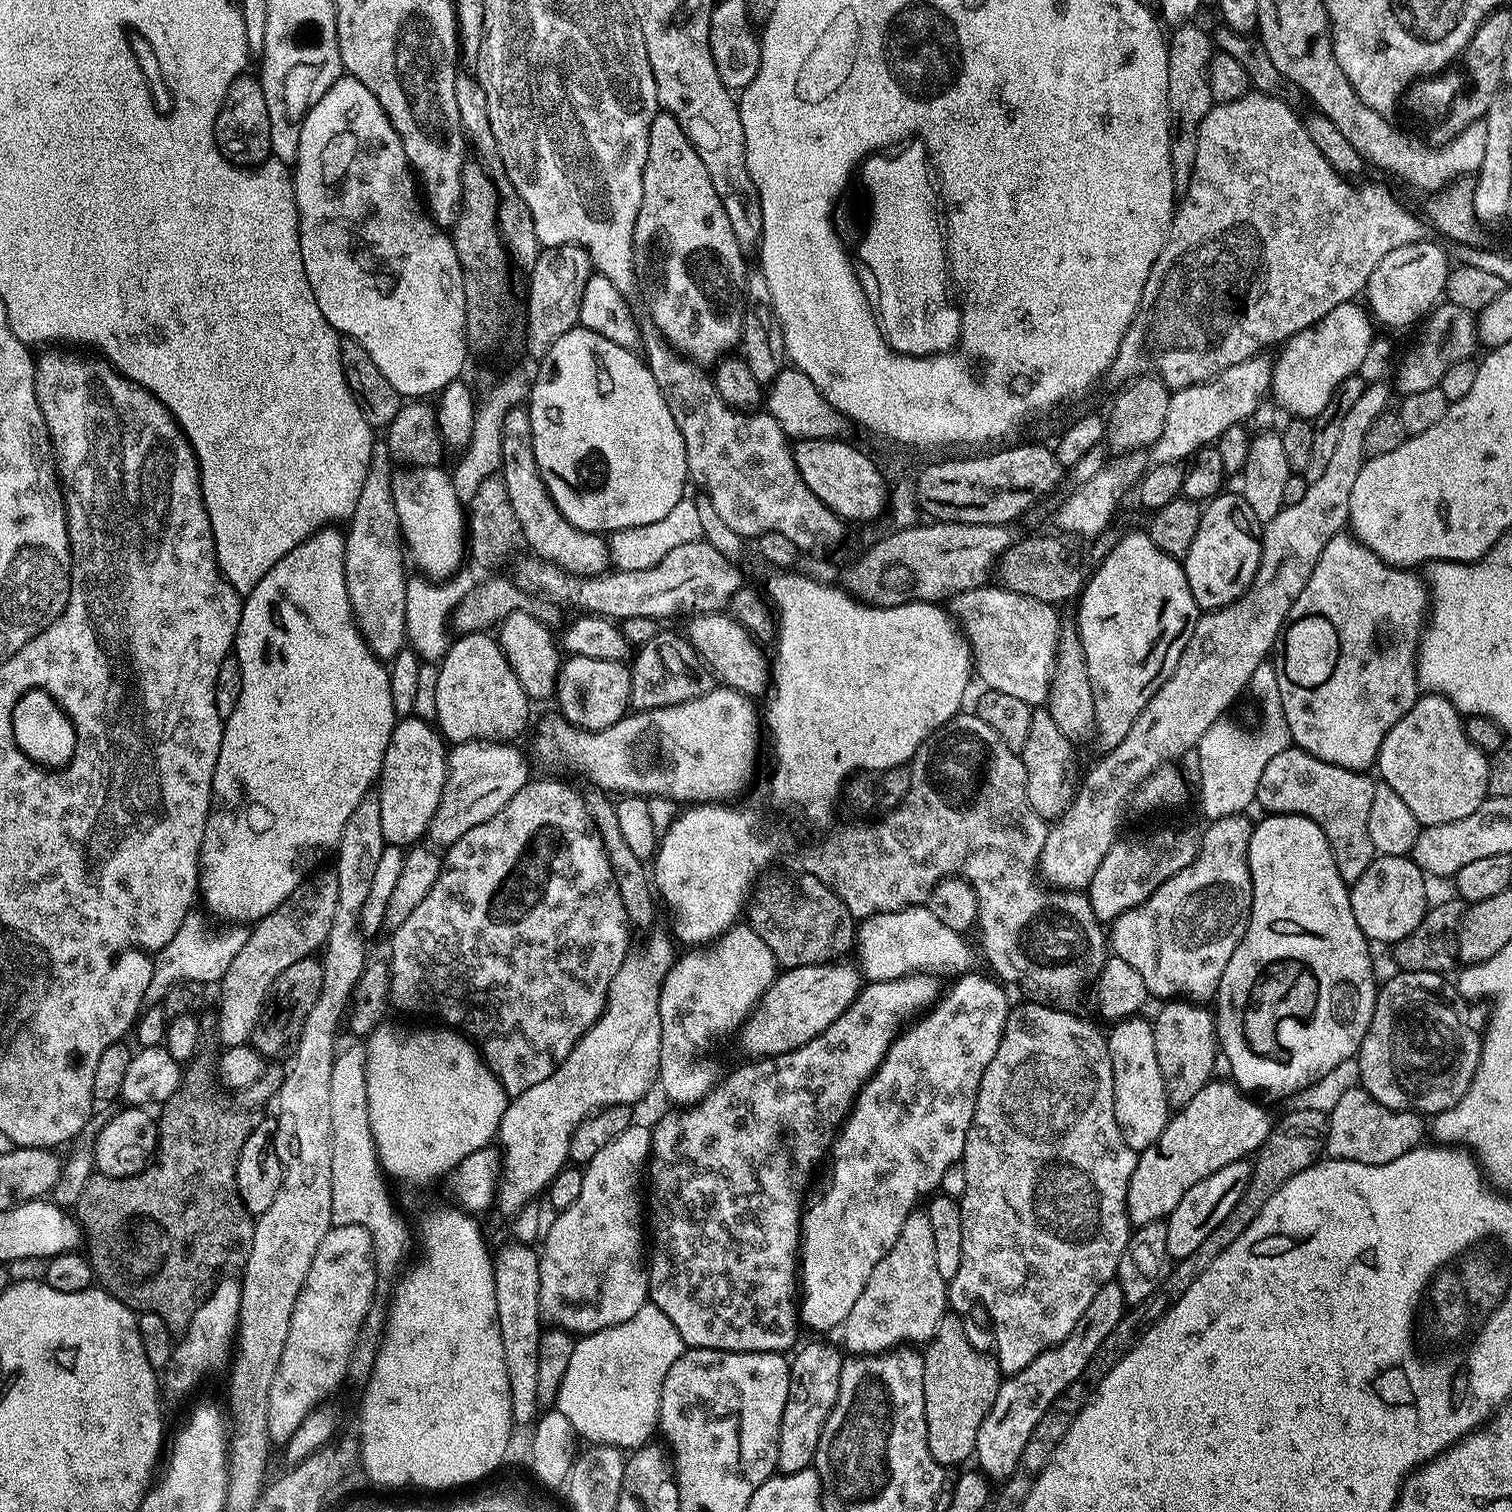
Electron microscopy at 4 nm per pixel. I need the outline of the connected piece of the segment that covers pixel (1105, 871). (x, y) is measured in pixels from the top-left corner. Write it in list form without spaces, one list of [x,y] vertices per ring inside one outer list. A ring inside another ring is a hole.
[[[1156,828],[1153,832],[1140,832],[1137,836],[1118,838],[1106,850],[1106,858],[1098,866],[1094,878],[1089,882],[1086,895],[1097,920],[1117,920],[1126,910],[1136,908],[1162,882],[1174,878],[1178,870],[1190,866],[1198,851],[1198,836],[1188,828]]]

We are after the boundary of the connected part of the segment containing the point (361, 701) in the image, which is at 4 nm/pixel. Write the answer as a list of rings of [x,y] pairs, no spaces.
[[[325,526],[320,531],[315,532],[314,535],[306,538],[298,546],[294,546],[294,550],[290,550],[286,554],[286,558],[279,560],[272,569],[269,570],[266,576],[260,579],[260,584],[254,586],[252,592],[247,593],[242,600],[242,614],[240,615],[240,621],[238,622],[238,630],[236,631],[236,642],[234,645],[234,654],[238,658],[240,663],[240,669],[242,670],[242,694],[240,695],[240,701],[238,706],[234,706],[234,714],[230,714],[224,720],[224,733],[222,734],[222,746],[220,747],[220,753],[218,754],[218,762],[214,766],[214,782],[212,783],[212,805],[208,811],[208,821],[206,822],[206,834],[204,835],[204,841],[202,842],[202,850],[200,851],[200,886],[199,891],[202,893],[202,904],[213,917],[221,916],[221,921],[224,922],[248,922],[244,920],[250,920],[249,922],[257,922],[263,919],[264,916],[270,914],[280,903],[286,898],[289,898],[290,894],[299,887],[301,881],[305,879],[306,873],[304,871],[307,868],[315,869],[317,867],[316,859],[323,854],[324,848],[328,850],[335,849],[342,838],[342,826],[346,826],[346,822],[350,818],[350,813],[354,811],[354,806],[358,806],[358,802],[362,802],[362,798],[367,794],[370,789],[379,781],[380,771],[382,770],[382,762],[384,761],[384,755],[386,754],[386,746],[390,746],[392,741],[392,731],[397,722],[397,715],[394,710],[393,699],[391,698],[389,669],[386,667],[385,661],[377,658],[372,652],[372,647],[368,645],[367,640],[364,639],[364,633],[360,631],[357,623],[356,616],[352,612],[350,606],[350,594],[346,590],[346,570],[344,567],[344,537],[345,533],[340,532],[336,526]]]

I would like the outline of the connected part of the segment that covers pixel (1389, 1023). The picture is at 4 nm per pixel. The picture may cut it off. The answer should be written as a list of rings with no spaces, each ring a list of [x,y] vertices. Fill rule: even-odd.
[[[1400,970],[1395,974],[1397,976],[1379,985],[1374,1014],[1354,1060],[1354,1064],[1360,1067],[1359,1087],[1382,1102],[1382,1106],[1395,1112],[1445,1112],[1460,1101],[1466,1090],[1470,1090],[1470,1082],[1480,1065],[1482,1038],[1472,1029],[1472,1016],[1468,1013],[1469,1001],[1447,975],[1439,972]]]

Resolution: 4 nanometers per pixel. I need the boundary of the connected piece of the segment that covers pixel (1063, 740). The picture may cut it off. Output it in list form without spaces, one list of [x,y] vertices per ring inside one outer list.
[[[1037,707],[1030,718],[1030,734],[1026,738],[1026,746],[1018,755],[1026,770],[1026,798],[1046,822],[1060,817],[1076,797],[1078,772],[1076,776],[1076,752],[1072,748],[1075,748],[1073,741],[1068,740],[1062,730],[1058,730],[1047,707]]]

